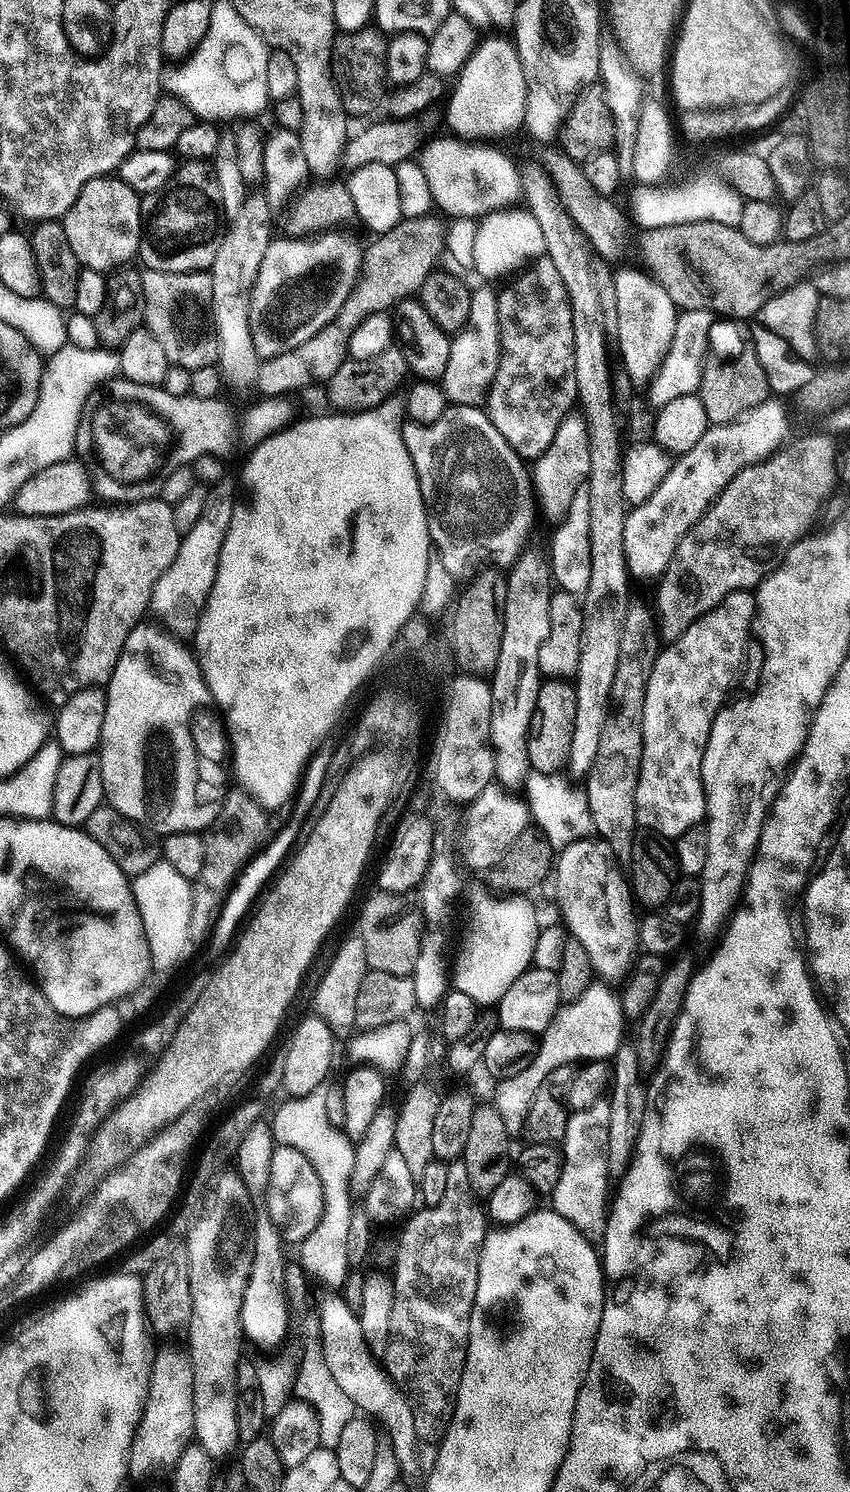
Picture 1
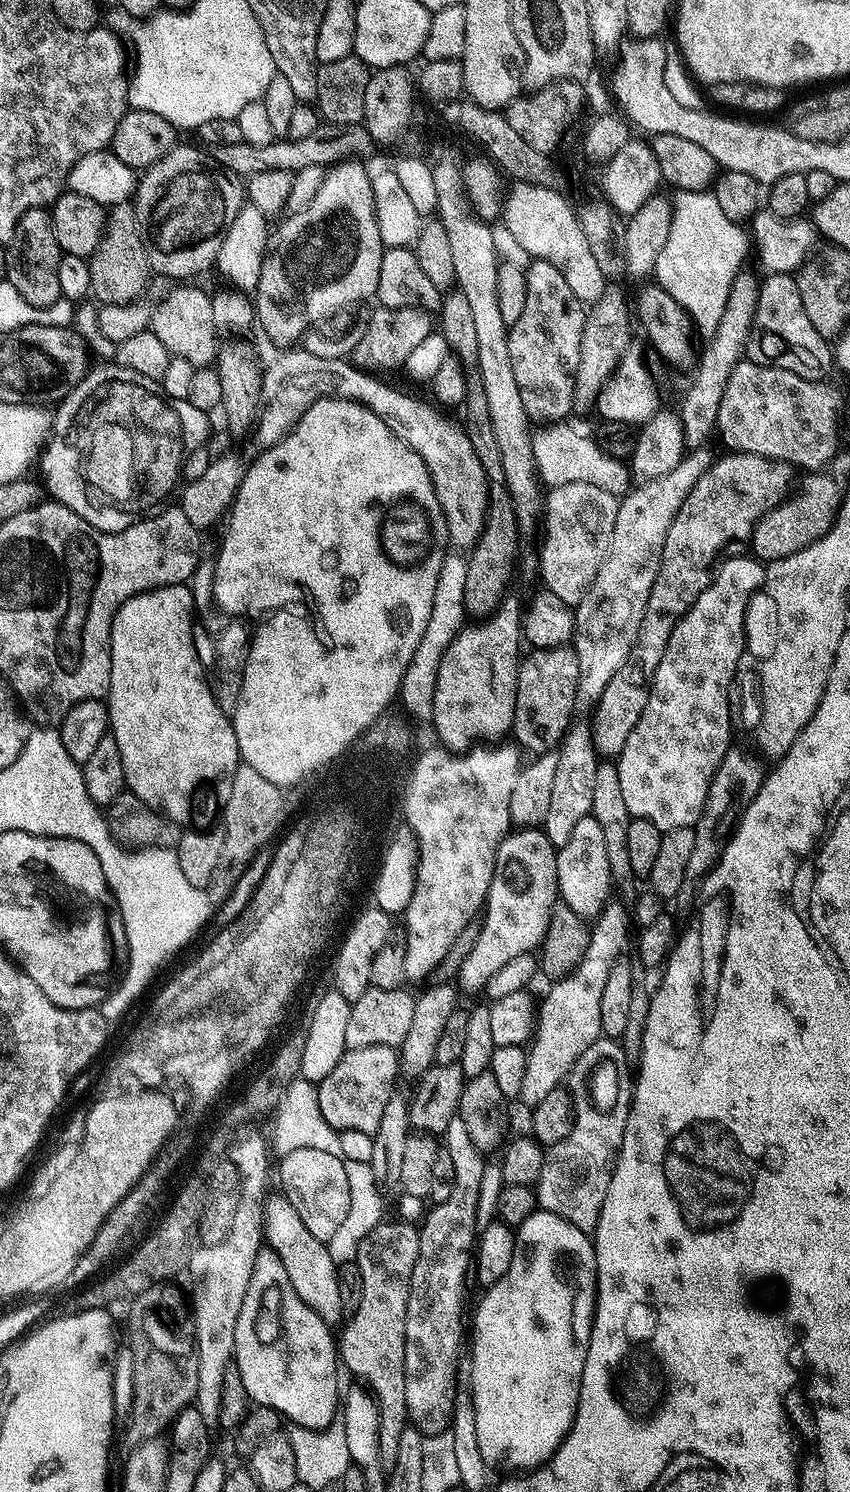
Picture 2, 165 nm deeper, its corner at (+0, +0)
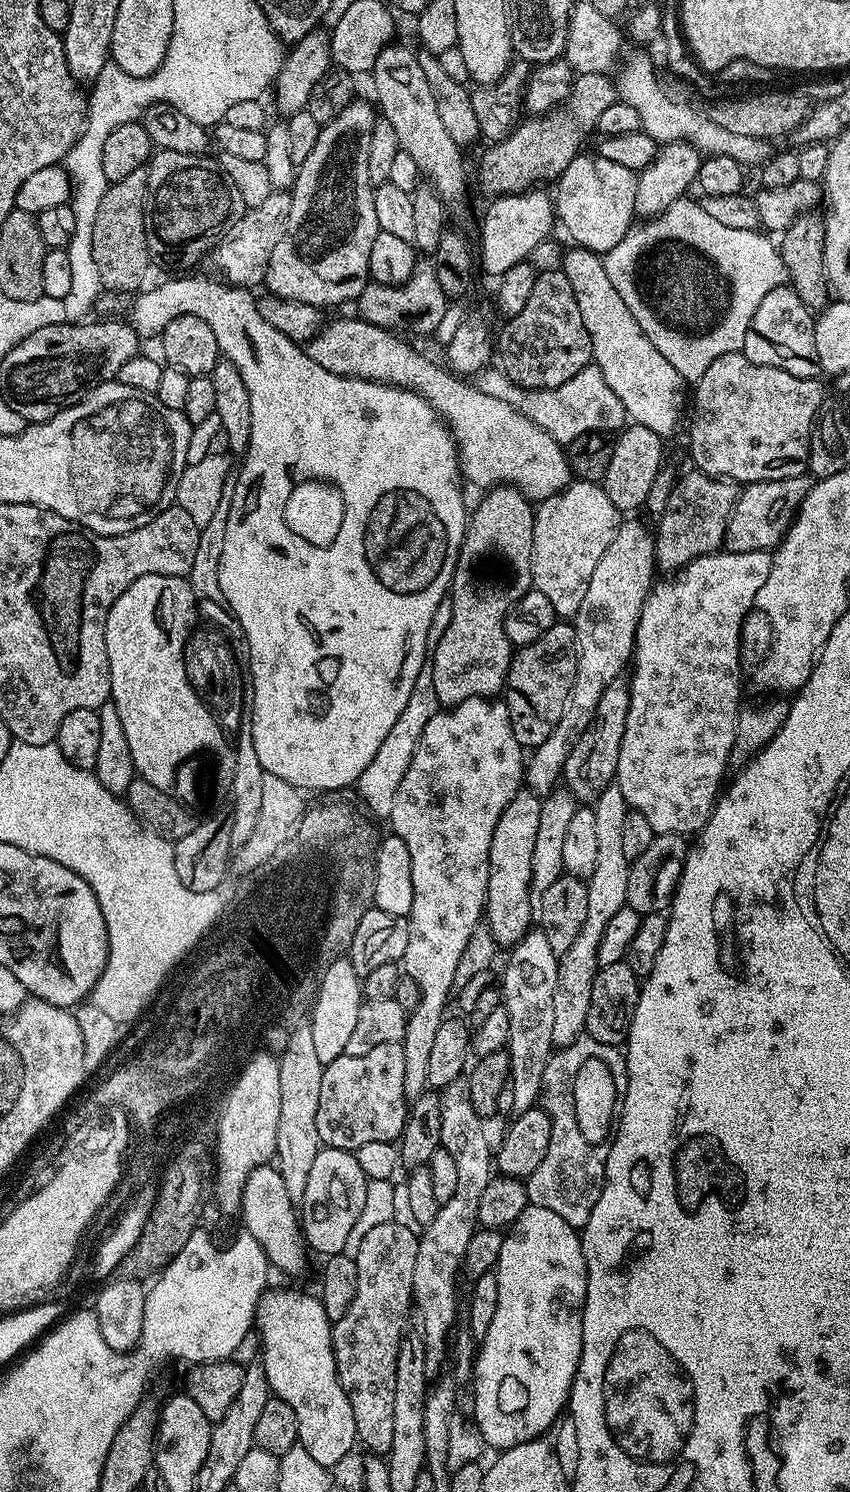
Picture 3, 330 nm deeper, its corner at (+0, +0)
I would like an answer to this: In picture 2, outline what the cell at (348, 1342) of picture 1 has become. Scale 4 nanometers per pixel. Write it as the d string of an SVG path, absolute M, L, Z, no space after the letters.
M272 1194L265 1199L263 1235L267 1245L278 1254L278 1258L282 1258L282 1266L286 1266L286 1274L290 1274L294 1290L298 1290L298 1298L302 1298L302 1302L306 1302L306 1306L310 1306L310 1310L317 1312L330 1326L339 1325L345 1313L339 1294L338 1265L330 1258L327 1243L314 1238L314 1234L306 1230L302 1218L298 1218L298 1210L290 1206L283 1194Z

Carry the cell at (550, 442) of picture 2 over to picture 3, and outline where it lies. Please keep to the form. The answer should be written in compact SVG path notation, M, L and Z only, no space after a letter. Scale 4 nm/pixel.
M359 318L336 320L333 324L331 321L325 323L317 336L307 341L306 355L318 362L322 370L330 370L330 374L395 384L397 388L408 388L426 398L452 430L456 450L460 454L463 479L477 484L480 490L511 486L529 500L539 502L573 483L574 473L565 445L514 410L514 406L498 398L490 398L490 394L482 394L482 390L465 382L447 367L439 368L418 349L403 344L396 336L399 335L395 331Z

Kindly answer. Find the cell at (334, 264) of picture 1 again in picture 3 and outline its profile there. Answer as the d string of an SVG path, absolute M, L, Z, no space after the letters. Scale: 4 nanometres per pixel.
M363 98L353 100L334 122L323 125L318 134L318 143L310 150L306 162L295 169L296 179L290 191L290 221L286 234L274 254L270 254L268 271L264 273L264 284L273 296L284 300L297 300L307 304L344 304L347 300L359 301L364 287L370 283L370 254L374 242L381 232L378 226L378 213L374 210L374 186L370 182L370 134L378 119L378 112Z

